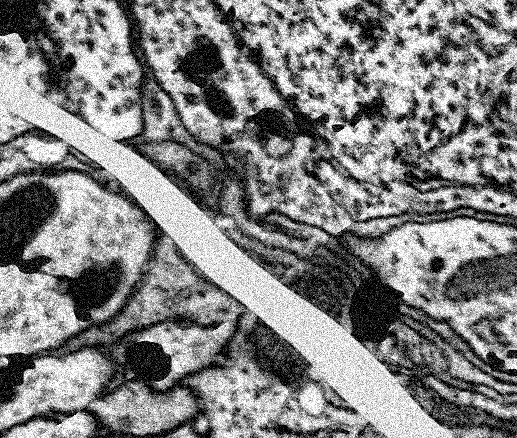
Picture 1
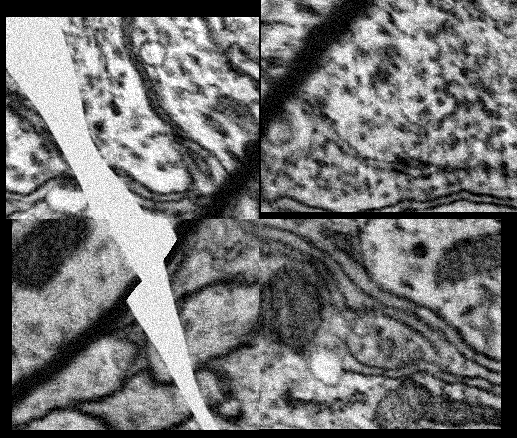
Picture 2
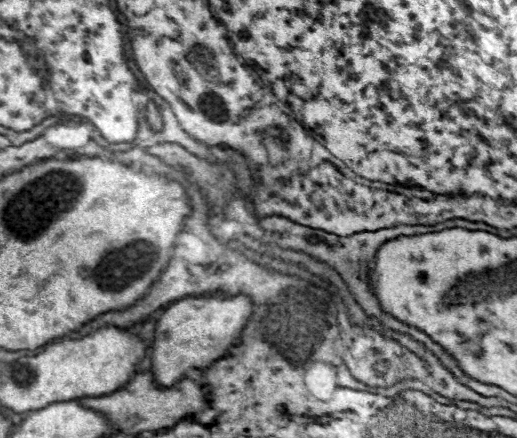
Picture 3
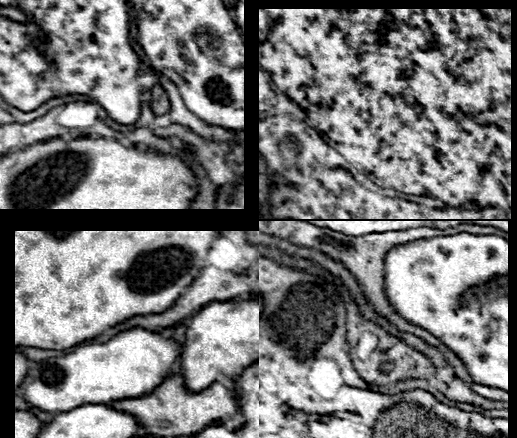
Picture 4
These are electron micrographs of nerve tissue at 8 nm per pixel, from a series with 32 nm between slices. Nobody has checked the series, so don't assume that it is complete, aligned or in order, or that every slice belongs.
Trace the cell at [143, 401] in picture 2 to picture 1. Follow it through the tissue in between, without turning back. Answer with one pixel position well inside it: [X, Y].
[136, 411]

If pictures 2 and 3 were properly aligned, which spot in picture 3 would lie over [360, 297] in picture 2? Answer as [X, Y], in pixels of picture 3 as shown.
[361, 322]

